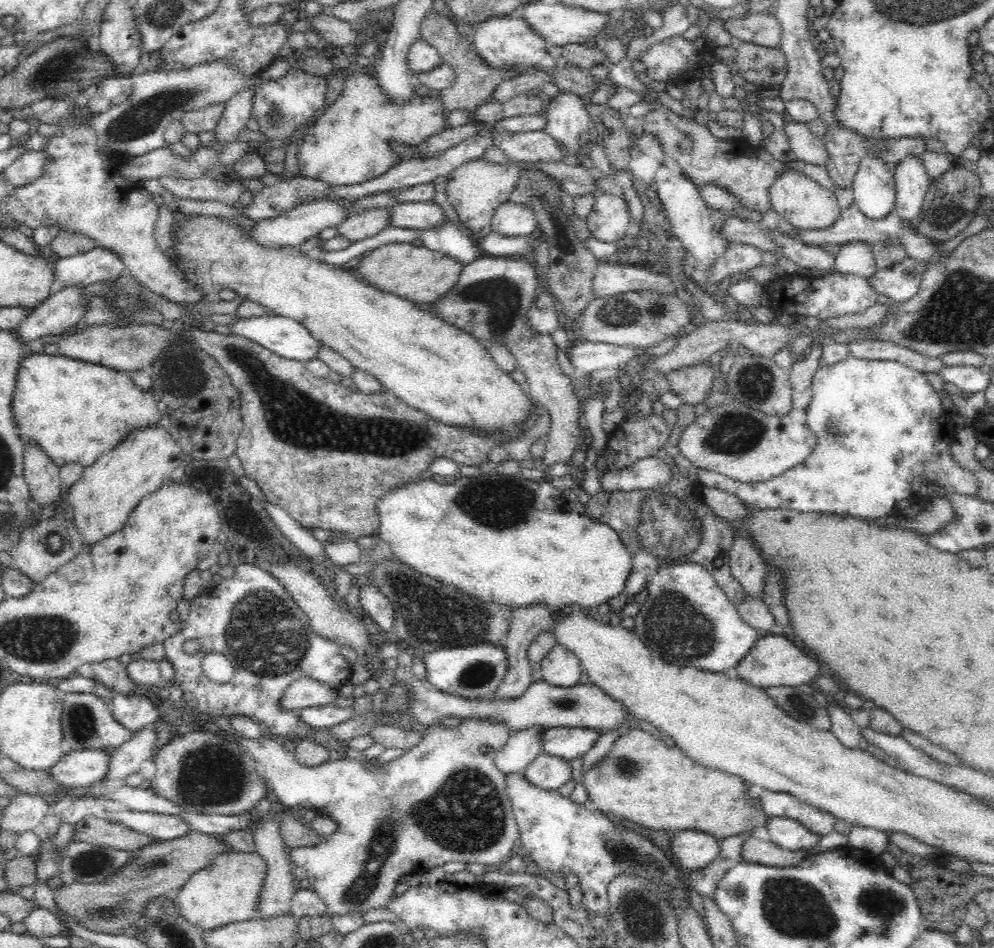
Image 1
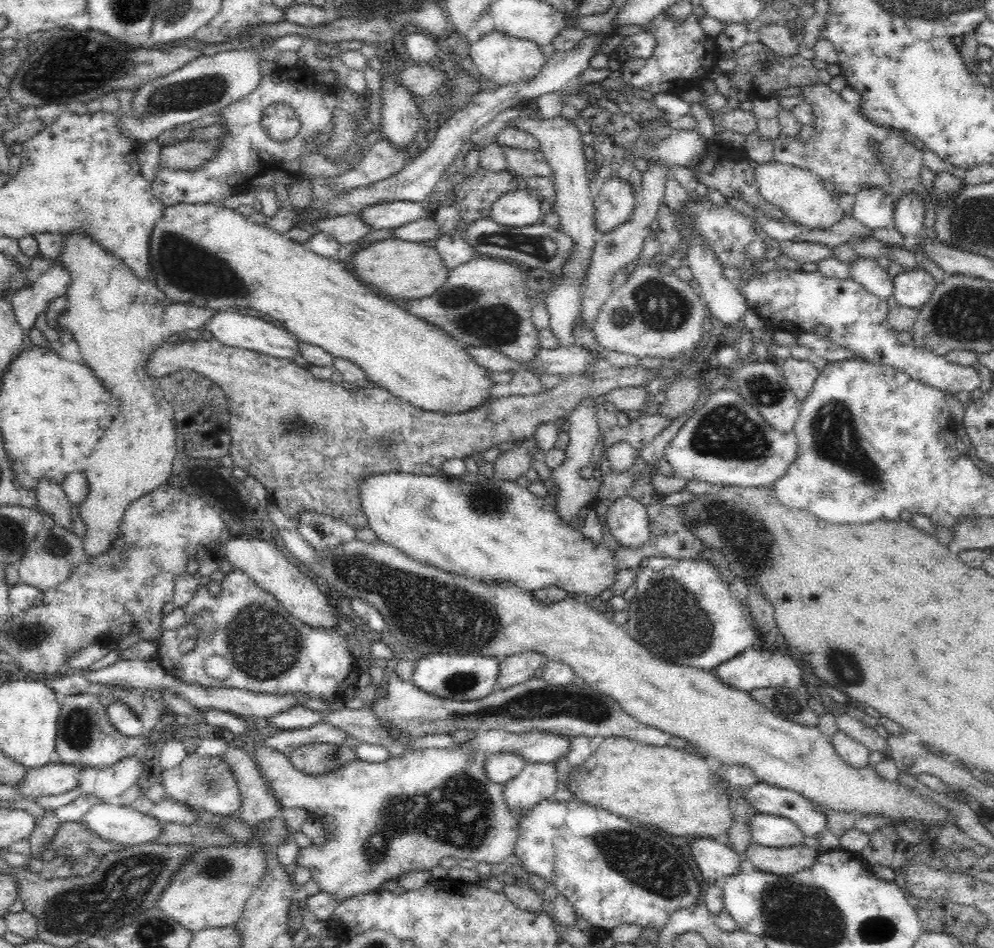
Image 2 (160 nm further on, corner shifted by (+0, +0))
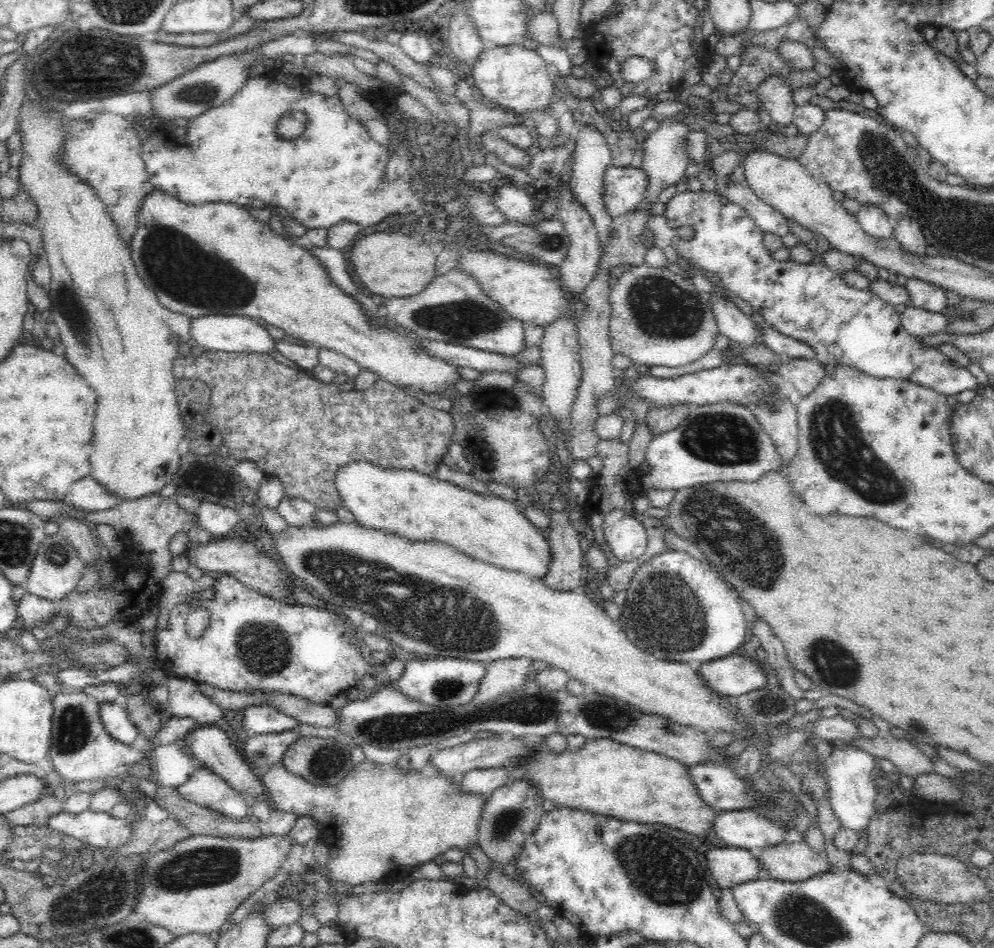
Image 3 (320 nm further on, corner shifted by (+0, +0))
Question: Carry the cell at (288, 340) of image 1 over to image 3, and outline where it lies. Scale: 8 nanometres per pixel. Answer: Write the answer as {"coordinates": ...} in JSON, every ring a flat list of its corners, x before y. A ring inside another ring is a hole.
{"coordinates":[[238,315,232,316,200,316,200,318,194,318,192,324,190,324,189,330,190,338,196,341,196,344,202,348,202,350,222,351,227,353,268,353,274,350,274,342,272,336,266,331,266,329,260,324,250,318]]}

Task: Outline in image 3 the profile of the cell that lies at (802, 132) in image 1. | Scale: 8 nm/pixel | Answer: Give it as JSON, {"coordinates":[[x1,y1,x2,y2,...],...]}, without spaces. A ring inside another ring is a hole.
{"coordinates":[[768,74,765,80,754,90,758,98,759,108,768,110,775,128,793,122,794,109,793,90,785,76]]}

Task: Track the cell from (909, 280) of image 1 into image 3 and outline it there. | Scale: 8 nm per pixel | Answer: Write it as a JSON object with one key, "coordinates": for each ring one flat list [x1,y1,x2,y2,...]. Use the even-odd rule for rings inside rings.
{"coordinates":[[915,278,908,279,905,287,910,293,911,303,916,308,942,313,947,307,945,288]]}

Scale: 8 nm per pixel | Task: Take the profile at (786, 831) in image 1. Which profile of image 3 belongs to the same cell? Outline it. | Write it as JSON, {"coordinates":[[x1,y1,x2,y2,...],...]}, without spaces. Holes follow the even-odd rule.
{"coordinates":[[740,809,719,811,711,832,716,832,718,840,724,842,723,846,750,850,778,844,788,827,782,821,772,821,750,809]]}

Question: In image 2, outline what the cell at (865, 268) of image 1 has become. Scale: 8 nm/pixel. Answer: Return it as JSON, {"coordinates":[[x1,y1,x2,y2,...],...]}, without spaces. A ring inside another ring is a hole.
{"coordinates":[[858,257,856,262,851,264,851,278,878,298,887,300,894,296,893,278,876,259]]}

